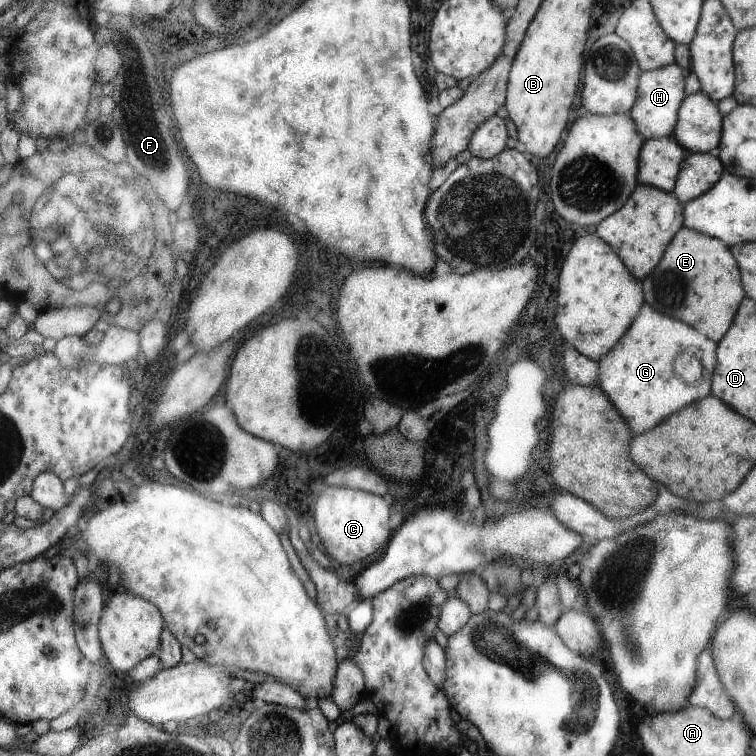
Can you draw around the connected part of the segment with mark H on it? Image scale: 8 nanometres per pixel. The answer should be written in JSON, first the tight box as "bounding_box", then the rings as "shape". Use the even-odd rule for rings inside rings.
{"bounding_box":[630,61,686,139],"shape":[[[675,61],[668,66],[656,70],[643,71],[638,85],[637,102],[630,109],[630,116],[637,125],[637,130],[643,137],[659,139],[672,134],[676,124],[676,114],[686,94],[686,71]]]}

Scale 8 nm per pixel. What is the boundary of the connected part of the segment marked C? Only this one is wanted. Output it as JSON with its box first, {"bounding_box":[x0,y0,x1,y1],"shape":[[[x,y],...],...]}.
{"bounding_box":[314,486,390,566],"shape":[[[332,486],[322,492],[314,508],[320,550],[342,566],[372,556],[390,539],[388,504],[379,495],[347,487]]]}

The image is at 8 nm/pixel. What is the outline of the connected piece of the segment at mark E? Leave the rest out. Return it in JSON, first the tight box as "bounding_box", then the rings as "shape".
{"bounding_box":[643,226,748,342],"shape":[[[685,226],[677,233],[678,240],[672,240],[657,268],[643,279],[645,303],[666,316],[690,324],[717,342],[729,332],[742,300],[748,296],[742,284],[740,266],[722,240]]]}

